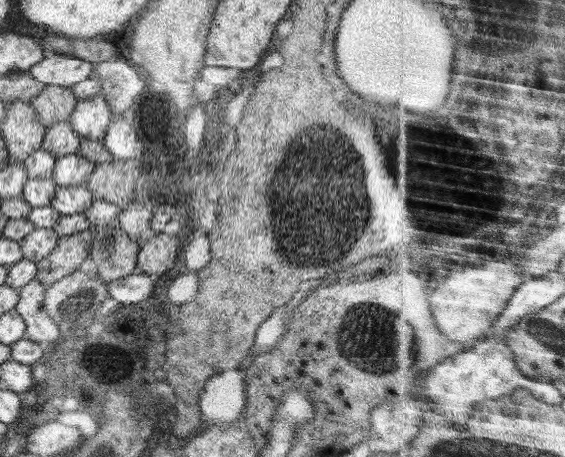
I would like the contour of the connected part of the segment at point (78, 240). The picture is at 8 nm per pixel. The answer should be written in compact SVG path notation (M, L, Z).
M89 230L60 237L48 257L37 262L36 279L46 287L78 270L87 258L92 244Z

